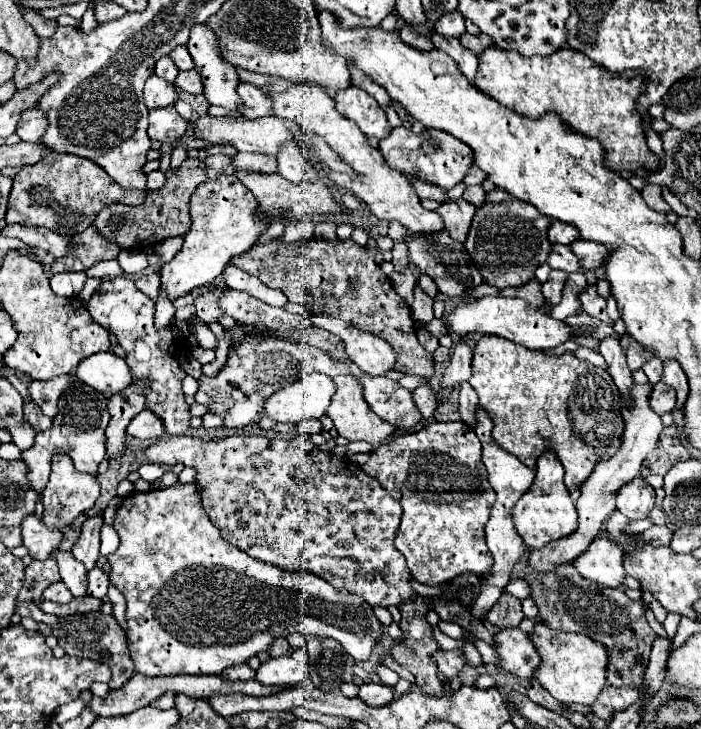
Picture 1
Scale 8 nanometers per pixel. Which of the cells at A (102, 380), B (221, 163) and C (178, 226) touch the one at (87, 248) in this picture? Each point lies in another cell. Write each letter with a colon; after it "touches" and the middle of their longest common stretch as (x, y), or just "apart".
A: apart
B: apart
C: touches (117, 243)

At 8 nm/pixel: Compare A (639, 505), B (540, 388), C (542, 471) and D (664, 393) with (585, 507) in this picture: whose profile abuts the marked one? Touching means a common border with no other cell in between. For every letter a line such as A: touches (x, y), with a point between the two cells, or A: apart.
A: touches (619, 490)
B: touches (615, 450)
C: touches (566, 535)
D: touches (651, 406)

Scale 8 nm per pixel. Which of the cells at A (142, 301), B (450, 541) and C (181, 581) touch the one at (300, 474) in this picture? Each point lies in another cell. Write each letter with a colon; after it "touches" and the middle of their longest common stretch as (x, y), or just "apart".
A: touches (175, 434)
B: touches (400, 519)
C: touches (270, 563)

